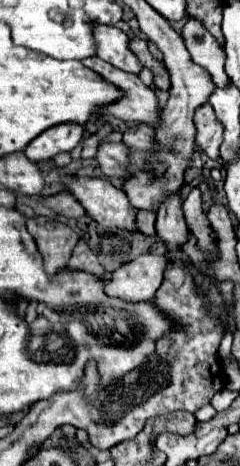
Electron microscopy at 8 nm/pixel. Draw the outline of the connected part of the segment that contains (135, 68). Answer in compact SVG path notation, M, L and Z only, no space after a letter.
M100 25L94 31L96 35L96 55L116 69L138 75L142 71L140 59L128 47L128 35L116 27Z

